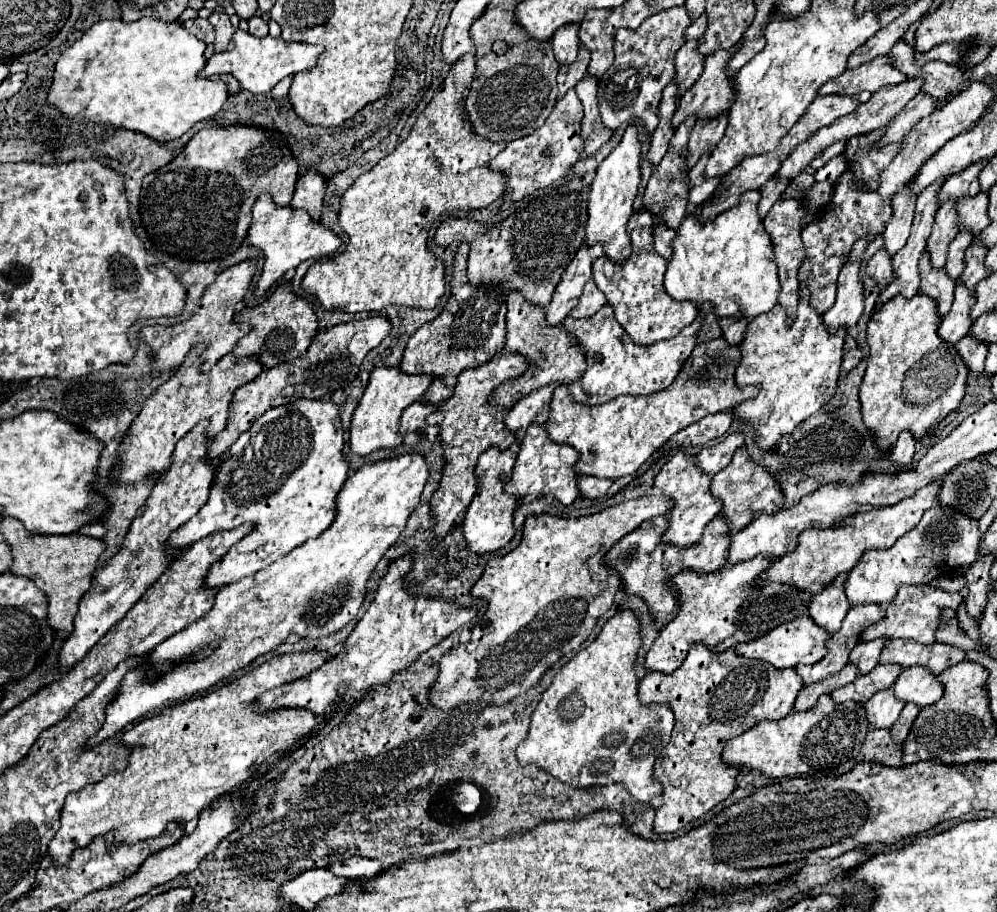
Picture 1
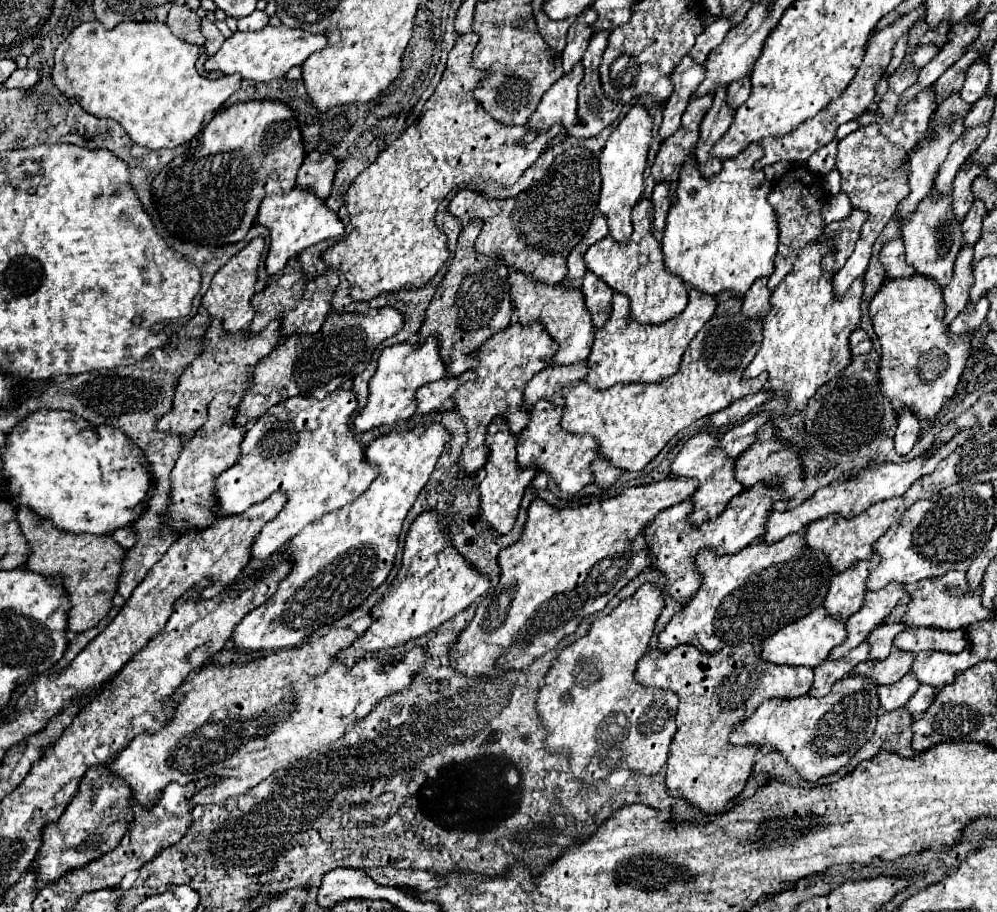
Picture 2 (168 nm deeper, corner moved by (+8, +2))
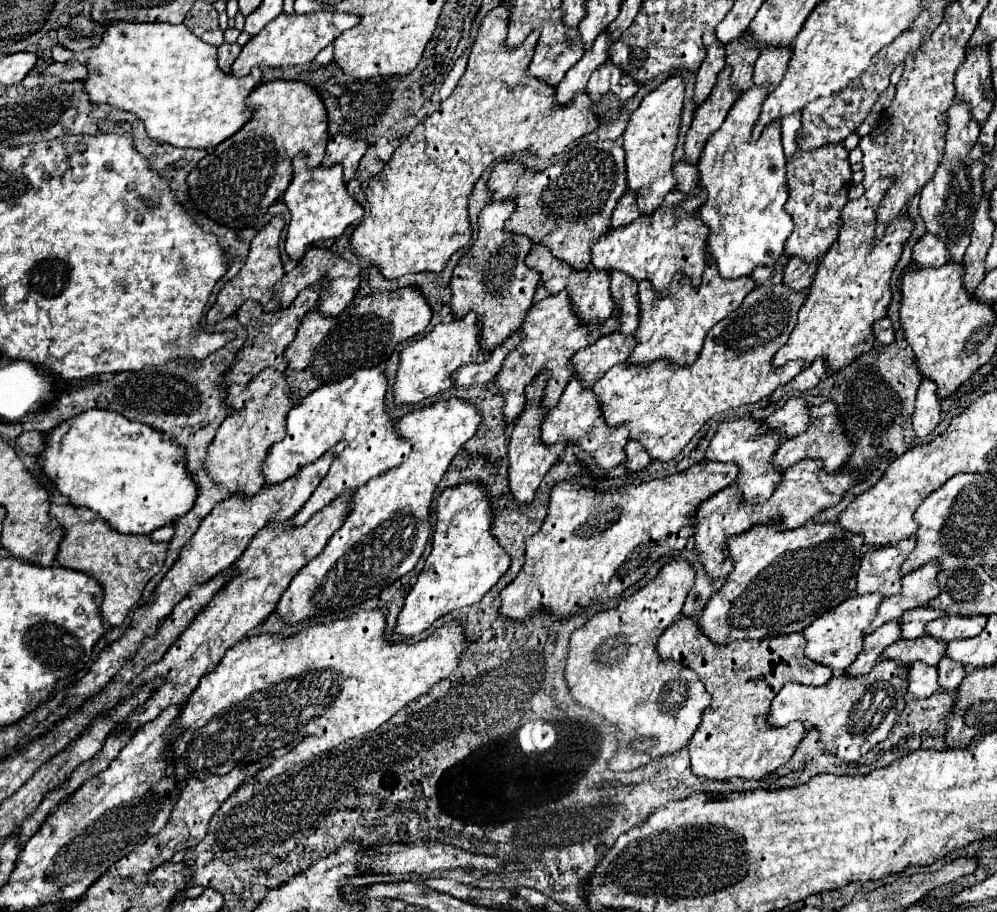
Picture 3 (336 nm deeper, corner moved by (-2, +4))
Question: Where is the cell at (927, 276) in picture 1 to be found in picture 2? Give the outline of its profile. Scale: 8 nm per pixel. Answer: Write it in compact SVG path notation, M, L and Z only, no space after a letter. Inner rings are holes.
M934 191L928 193L914 213L906 217L906 223L902 225L902 239L906 243L906 255L908 263L916 269L918 275L932 277L938 281L940 287L946 287L952 279L952 267L954 259L962 247L962 229L960 223L954 219L952 211L952 193L936 195Z

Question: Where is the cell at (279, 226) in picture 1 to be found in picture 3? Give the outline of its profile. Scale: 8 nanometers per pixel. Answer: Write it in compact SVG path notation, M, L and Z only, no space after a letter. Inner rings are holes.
M298 155L292 161L292 181L290 187L286 189L282 201L288 207L292 219L288 225L288 235L286 235L286 255L290 259L300 261L306 247L316 243L316 241L324 241L324 239L336 239L344 233L344 229L348 225L352 225L354 221L360 221L364 215L364 209L346 193L346 183L342 179L342 167L334 165L334 167L316 167L310 169L306 165L304 155Z

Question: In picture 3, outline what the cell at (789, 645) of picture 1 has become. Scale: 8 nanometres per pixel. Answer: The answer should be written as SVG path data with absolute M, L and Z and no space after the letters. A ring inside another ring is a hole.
M882 595L850 597L848 601L842 601L836 609L830 609L828 613L824 613L824 617L818 617L816 621L812 621L812 625L808 625L808 629L804 629L804 633L802 633L806 639L804 655L810 661L826 665L834 671L846 669L856 659L856 655L862 651L862 641L864 641L866 629L868 629L870 621L874 619L880 601L882 601Z

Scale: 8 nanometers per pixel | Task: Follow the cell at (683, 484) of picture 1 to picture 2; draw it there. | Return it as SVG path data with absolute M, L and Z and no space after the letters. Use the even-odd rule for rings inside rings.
M702 431L686 441L684 449L676 455L670 467L670 475L684 475L700 481L698 491L690 497L694 501L694 513L690 515L692 523L704 523L708 519L718 517L726 509L726 505L732 501L732 497L744 491L742 483L738 483L734 477L734 459L728 457L722 449L718 451L718 435L712 435L708 431Z

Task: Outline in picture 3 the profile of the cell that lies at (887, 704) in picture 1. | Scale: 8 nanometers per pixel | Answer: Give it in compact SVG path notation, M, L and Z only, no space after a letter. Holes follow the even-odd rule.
M914 663L908 671L908 693L914 699L920 697L930 697L938 689L938 671L936 667L924 665L924 663Z

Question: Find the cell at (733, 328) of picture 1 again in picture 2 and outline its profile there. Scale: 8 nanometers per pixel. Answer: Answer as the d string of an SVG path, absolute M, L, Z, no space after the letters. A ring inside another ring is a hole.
M768 277L758 279L752 289L744 295L744 307L742 313L746 313L748 317L756 319L760 317L764 311L770 311L770 295L772 291L768 289Z

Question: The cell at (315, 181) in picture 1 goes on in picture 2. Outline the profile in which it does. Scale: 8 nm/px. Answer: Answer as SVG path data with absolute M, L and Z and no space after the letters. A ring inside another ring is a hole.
M312 151L306 155L306 161L298 171L298 185L306 189L314 189L318 197L328 199L336 169L338 169L338 161L334 159L334 155Z

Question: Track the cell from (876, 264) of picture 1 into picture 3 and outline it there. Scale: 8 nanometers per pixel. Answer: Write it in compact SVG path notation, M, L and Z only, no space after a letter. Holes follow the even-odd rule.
M926 233L912 247L912 261L918 267L926 269L926 267L942 267L944 263L950 261L950 257L946 253L946 245L938 241L938 237L932 237L930 233Z

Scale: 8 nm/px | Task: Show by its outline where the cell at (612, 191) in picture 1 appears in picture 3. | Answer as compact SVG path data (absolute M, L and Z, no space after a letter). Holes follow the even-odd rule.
M668 77L658 89L654 89L652 93L648 93L640 107L632 113L628 127L622 135L622 147L624 147L624 163L626 163L626 185L630 193L640 193L640 197L636 197L636 205L640 209L642 215L652 213L656 207L660 207L664 195L668 191L674 189L676 179L672 177L672 153L676 147L676 139L678 139L678 129L680 129L680 111L682 111L682 101L684 101L684 83L680 77Z

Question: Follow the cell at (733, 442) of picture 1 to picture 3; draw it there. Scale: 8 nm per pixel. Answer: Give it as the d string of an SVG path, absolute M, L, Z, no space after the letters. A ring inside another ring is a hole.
M790 397L780 409L764 419L764 425L768 425L772 433L796 437L808 427L808 405L802 399Z

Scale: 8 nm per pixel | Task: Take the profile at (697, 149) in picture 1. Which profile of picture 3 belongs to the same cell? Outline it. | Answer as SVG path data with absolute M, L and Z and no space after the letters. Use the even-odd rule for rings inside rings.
M790 47L762 49L762 53L754 65L754 85L774 89L786 71L788 53L790 53Z

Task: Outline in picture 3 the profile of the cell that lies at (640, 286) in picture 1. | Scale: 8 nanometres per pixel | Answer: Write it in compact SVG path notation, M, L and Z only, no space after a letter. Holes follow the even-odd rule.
M670 191L662 205L654 209L650 215L638 217L632 225L624 225L616 231L604 233L592 245L592 265L596 269L618 269L628 273L636 281L650 281L656 293L668 291L676 273L686 273L692 285L700 283L702 271L706 267L706 251L704 251L704 235L708 233L706 225L696 219L696 213L688 217L678 217L676 207L686 197L680 191Z

